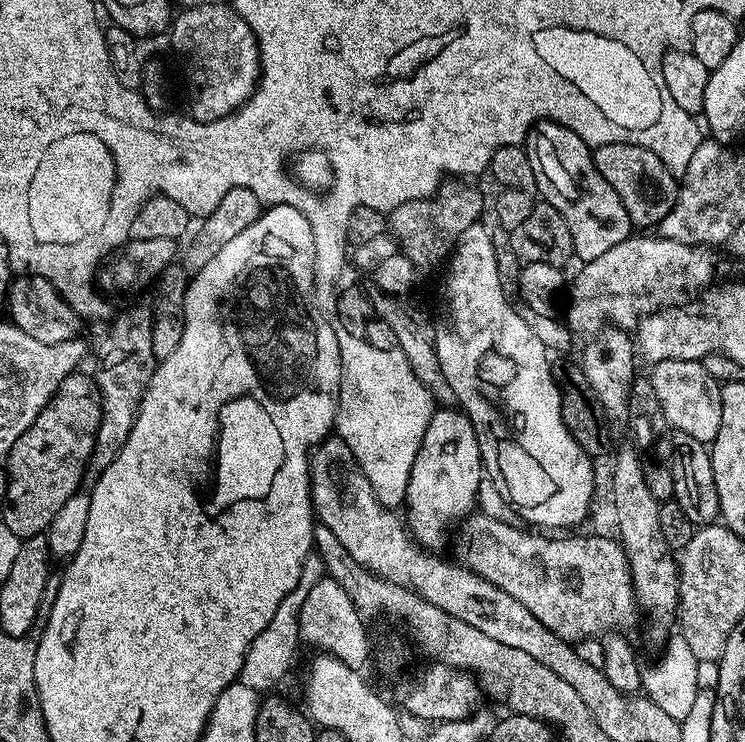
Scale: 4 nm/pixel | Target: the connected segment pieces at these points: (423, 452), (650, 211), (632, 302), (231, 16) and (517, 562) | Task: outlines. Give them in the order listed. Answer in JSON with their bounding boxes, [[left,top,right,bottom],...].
[[403,406,482,550],[592,144,678,230],[566,234,716,338],[170,2,260,120],[460,512,640,644]]

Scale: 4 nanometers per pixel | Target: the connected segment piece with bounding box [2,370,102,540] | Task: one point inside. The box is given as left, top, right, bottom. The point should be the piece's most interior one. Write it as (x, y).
(47, 463)

